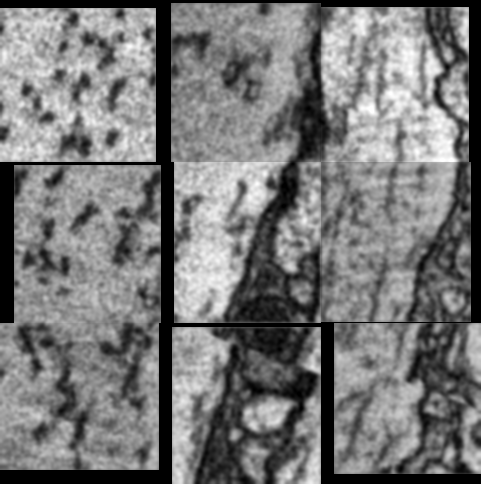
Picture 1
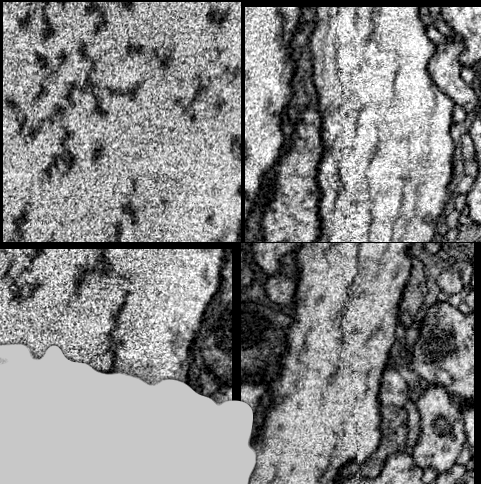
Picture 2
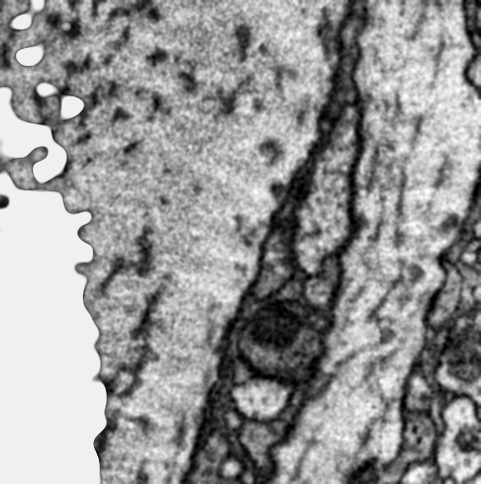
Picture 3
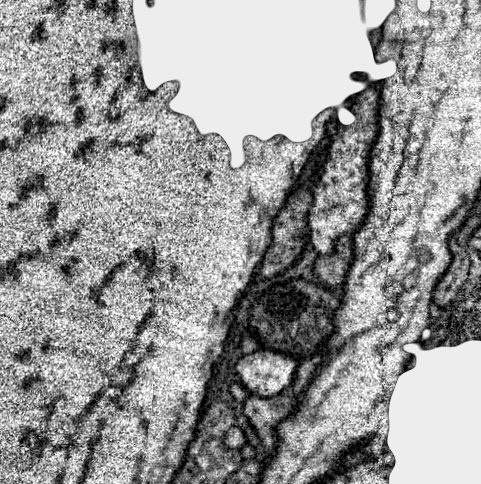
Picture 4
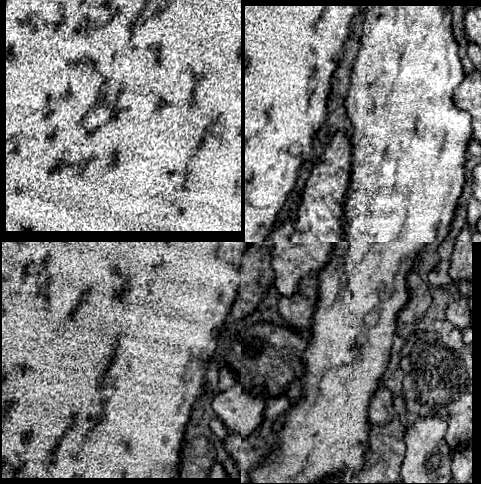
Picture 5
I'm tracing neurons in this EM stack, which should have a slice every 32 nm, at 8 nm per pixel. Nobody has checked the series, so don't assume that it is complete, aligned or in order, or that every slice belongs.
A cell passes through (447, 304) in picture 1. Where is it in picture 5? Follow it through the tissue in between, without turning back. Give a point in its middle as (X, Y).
(458, 313)

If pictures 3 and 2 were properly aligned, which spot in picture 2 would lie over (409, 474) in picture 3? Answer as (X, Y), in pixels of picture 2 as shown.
(387, 467)

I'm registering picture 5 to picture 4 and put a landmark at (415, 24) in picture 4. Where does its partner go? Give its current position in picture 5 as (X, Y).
(381, 68)

